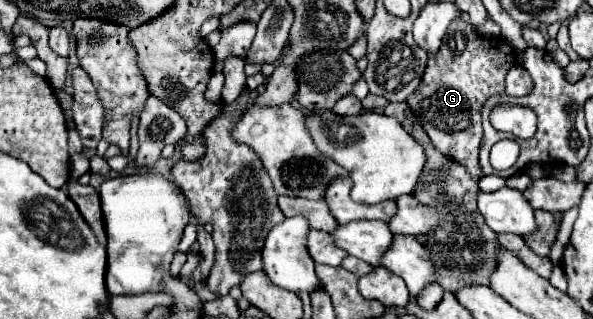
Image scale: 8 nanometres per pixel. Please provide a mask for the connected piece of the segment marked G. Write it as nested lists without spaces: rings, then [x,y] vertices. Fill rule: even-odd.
[[[456,18],[446,30],[446,38],[442,40],[442,48],[438,54],[432,54],[428,58],[428,68],[422,78],[422,86],[414,94],[410,94],[408,104],[412,112],[418,116],[422,128],[430,136],[436,150],[440,150],[444,156],[454,158],[458,164],[462,164],[476,180],[480,178],[480,164],[478,164],[478,146],[482,140],[482,120],[480,110],[484,102],[496,94],[504,92],[504,78],[506,72],[514,66],[514,48],[504,38],[484,38],[480,36],[468,22]]]

